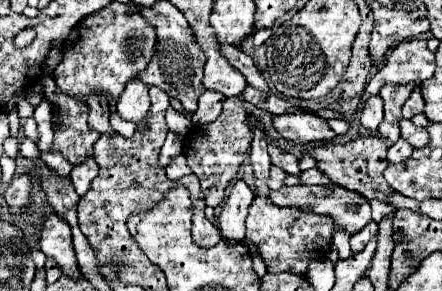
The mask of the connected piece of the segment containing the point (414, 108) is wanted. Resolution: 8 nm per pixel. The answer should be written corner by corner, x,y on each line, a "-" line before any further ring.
416,86
410,94
410,98
406,100
406,104
402,106
402,114
404,114
404,118
412,118
414,114
420,114
422,110
424,110
424,100
422,100
420,88

